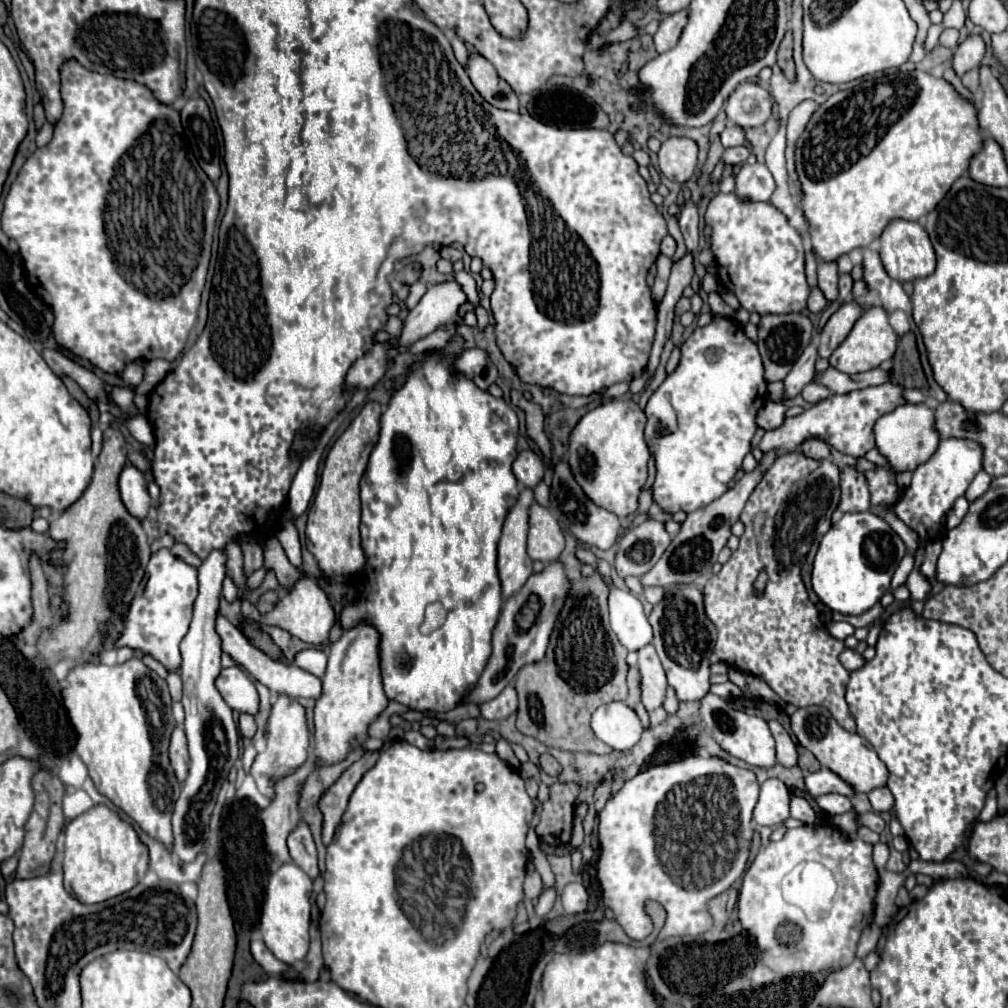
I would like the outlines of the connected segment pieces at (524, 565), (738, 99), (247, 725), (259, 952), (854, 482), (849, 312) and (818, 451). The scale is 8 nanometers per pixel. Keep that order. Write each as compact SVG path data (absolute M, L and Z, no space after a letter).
M529 487L521 489L517 503L507 513L503 535L499 539L497 569L505 599L517 593L533 573L533 561L527 555L527 529L529 529L531 503L533 503L533 491Z
M741 83L725 105L727 119L743 129L759 127L771 117L771 95L759 83Z
M241 715L239 717L239 731L241 731L241 735L243 737L247 737L247 739L253 739L253 735L255 735L255 731L257 731L257 723L255 723L255 719L251 717L251 715Z
M251 941L251 955L253 959L263 967L263 971L267 975L281 975L289 965L279 961L267 947L263 941Z
M847 465L841 471L841 503L839 503L839 511L847 513L847 511L867 511L869 509L869 481L863 475L863 471L857 471L857 465Z
M845 301L843 307L839 307L839 311L835 311L831 315L831 319L827 321L827 325L823 327L821 335L819 335L819 357L821 359L829 359L831 351L835 351L835 347L839 347L839 343L843 343L843 339L847 337L847 331L851 331L851 327L855 325L855 319L859 319L861 315L861 307L857 301Z
M807 439L803 445L801 445L801 451L811 457L811 459L829 459L831 451L829 451L829 445L823 443L821 439Z

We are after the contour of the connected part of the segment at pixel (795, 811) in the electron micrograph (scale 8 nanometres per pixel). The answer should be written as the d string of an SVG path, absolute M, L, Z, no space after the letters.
M795 795L791 797L791 817L799 819L799 821L803 821L807 825L813 825L817 821L817 815L815 815L813 807L807 803L807 799L795 797Z

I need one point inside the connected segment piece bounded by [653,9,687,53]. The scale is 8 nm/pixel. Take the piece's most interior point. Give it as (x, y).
(671, 27)

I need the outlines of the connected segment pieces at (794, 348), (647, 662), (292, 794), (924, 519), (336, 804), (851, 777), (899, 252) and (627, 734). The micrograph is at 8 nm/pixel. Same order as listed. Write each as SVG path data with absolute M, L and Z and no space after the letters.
M783 313L783 315L763 315L759 321L759 351L765 365L765 381L783 381L791 371L793 363L799 359L803 349L813 337L813 323L805 313Z
M651 643L641 647L637 653L639 653L639 671L641 671L641 691L643 691L641 697L645 709L651 711L663 705L667 679L665 679L663 665Z
M309 755L309 759L303 763L303 767L277 783L277 795L269 803L267 809L261 811L261 823L265 829L265 841L267 849L277 857L281 863L289 861L289 851L287 851L287 835L297 827L301 815L299 815L299 791L311 773L315 759Z
M967 439L939 441L935 455L931 455L927 463L921 463L913 471L911 485L901 493L899 501L891 507L891 511L895 511L895 515L899 515L899 519L903 519L903 523L907 523L907 527L911 527L921 541L939 537L945 529L945 517L953 509L953 503L957 501L957 497L965 495L971 479L983 467L981 459L983 451L975 441Z
M383 749L379 751L367 751L363 755L363 759L359 759L357 763L353 763L341 777L339 781L335 781L321 797L319 807L323 813L323 843L329 845L333 839L335 829L341 823L343 811L347 809L347 799L351 797L351 791L355 791L355 787L359 785L359 779L363 779L363 775L375 767L379 755Z
M811 705L811 707L797 709L791 715L791 729L797 735L799 743L805 749L809 749L823 767L831 769L841 779L845 779L857 793L867 793L867 791L871 791L871 789L881 787L881 785L887 783L887 767L879 759L879 755L875 753L875 749L861 735L843 729L831 717L831 713L825 707Z
M893 219L883 235L879 237L881 241L881 261L889 277L897 281L913 281L919 277L927 277L935 271L935 251L929 241L927 231L917 223L917 221L905 221L905 219Z
M615 701L601 705L593 713L591 729L609 747L625 751L639 741L643 725L639 727L639 717L631 707L627 707L621 701Z

